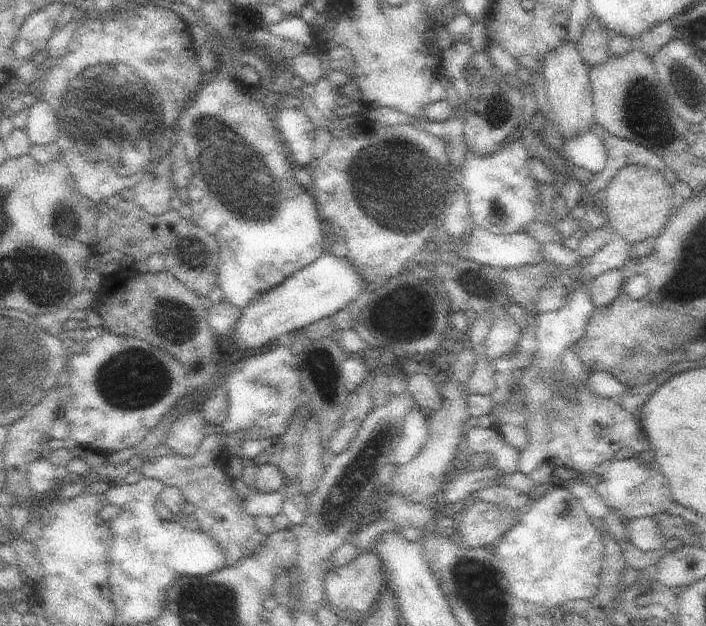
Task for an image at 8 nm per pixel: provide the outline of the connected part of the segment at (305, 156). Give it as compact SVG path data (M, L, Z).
M279 108L273 110L273 120L277 130L281 132L283 142L287 144L289 158L297 168L309 170L317 158L317 140L313 136L313 122L309 116L299 108Z

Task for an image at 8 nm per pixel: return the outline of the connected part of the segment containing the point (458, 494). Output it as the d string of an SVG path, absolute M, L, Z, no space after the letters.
M495 466L485 468L485 470L475 470L475 472L455 470L453 476L449 478L449 482L445 484L445 490L439 494L437 508L443 508L443 506L453 504L453 502L465 502L467 498L471 498L471 494L479 486L497 486L501 476L505 476L505 474L495 470Z

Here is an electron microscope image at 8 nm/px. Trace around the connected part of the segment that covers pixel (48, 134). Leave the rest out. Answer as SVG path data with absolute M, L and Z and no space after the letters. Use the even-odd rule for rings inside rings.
M41 98L31 108L27 108L25 122L27 122L27 126L23 130L27 132L27 136L33 144L45 146L59 138L59 132L61 132L59 118L53 112L53 108Z

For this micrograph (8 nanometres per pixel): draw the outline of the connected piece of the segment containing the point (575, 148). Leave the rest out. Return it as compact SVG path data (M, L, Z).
M587 132L581 136L573 136L571 140L563 140L563 156L567 158L567 164L587 168L589 172L599 174L607 166L607 150L597 136L597 132Z

